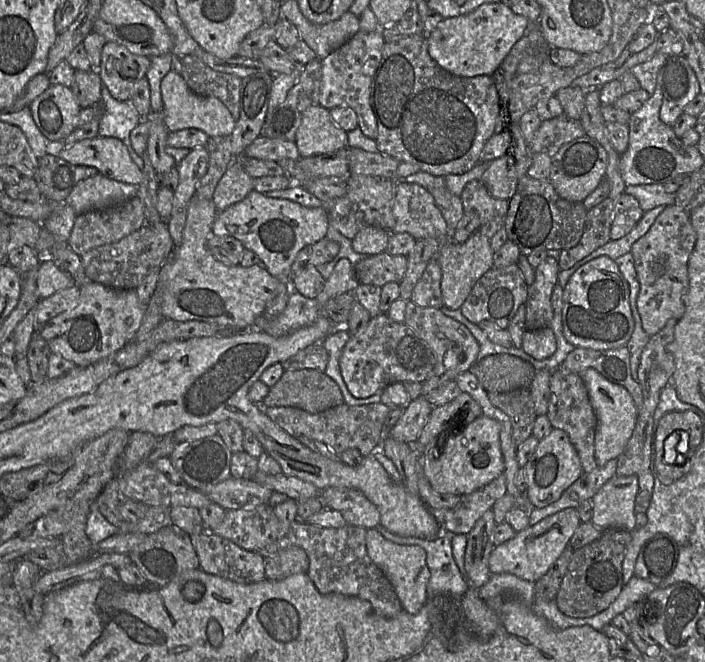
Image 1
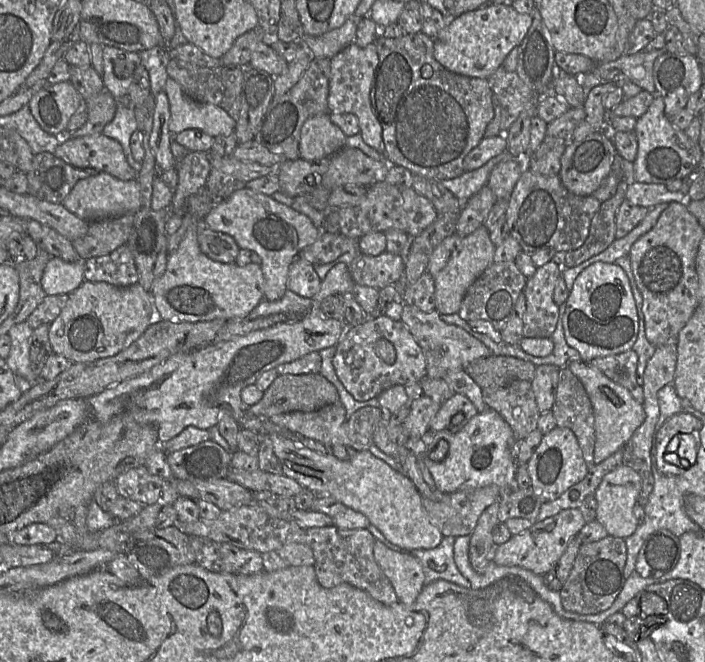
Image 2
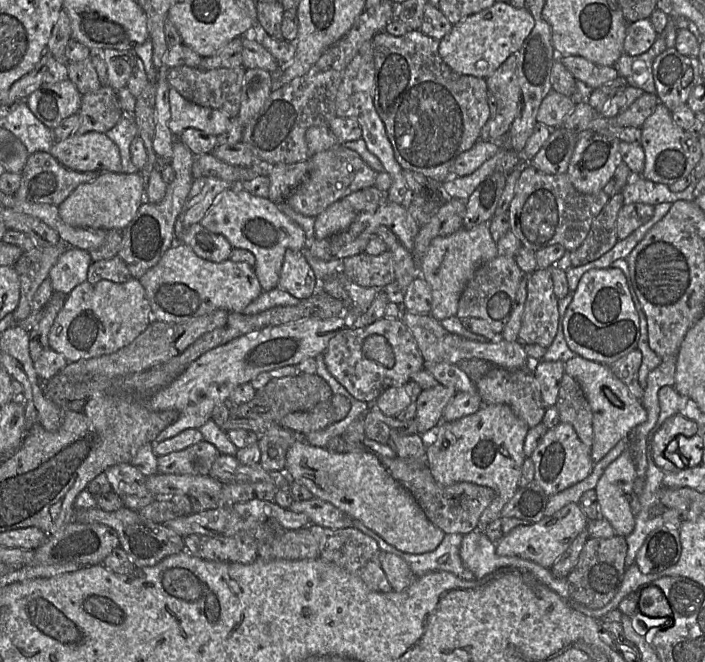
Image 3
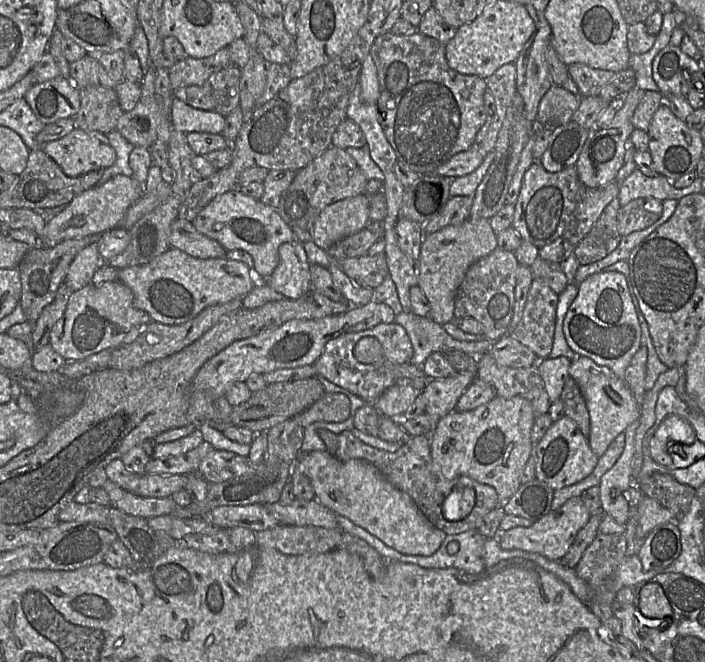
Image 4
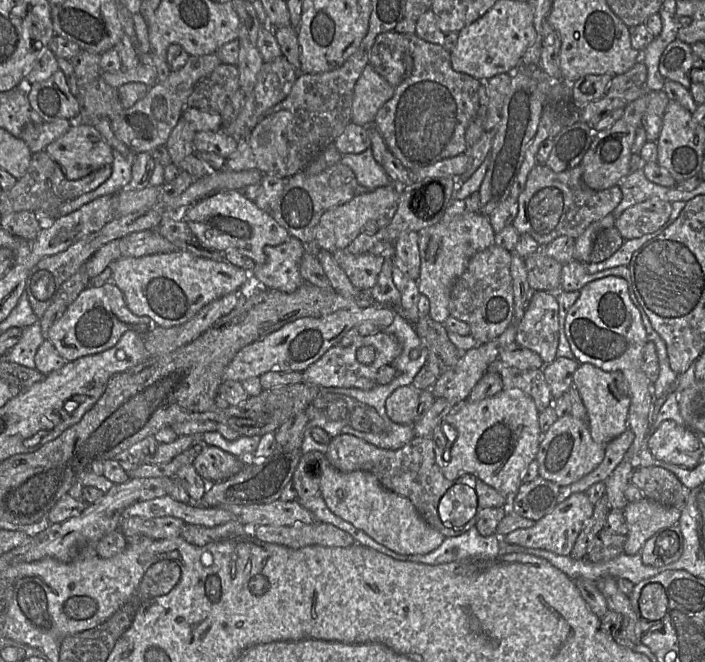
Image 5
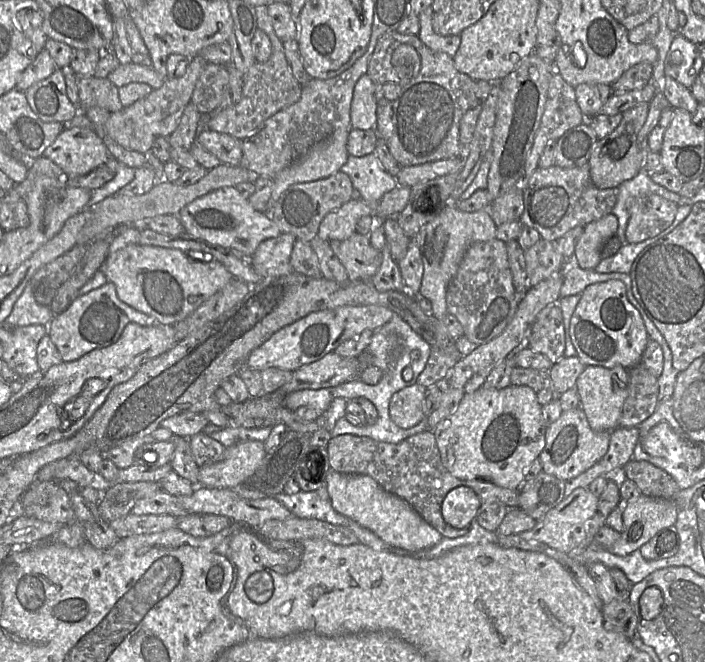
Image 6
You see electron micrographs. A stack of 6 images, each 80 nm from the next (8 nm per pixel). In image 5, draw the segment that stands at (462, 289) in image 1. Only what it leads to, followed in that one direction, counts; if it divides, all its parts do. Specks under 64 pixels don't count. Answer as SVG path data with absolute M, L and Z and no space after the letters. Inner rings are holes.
M476 212L455 217L443 215L438 223L418 233L420 253L418 290L429 300L429 317L443 324L450 316L449 300L453 285L477 252L495 244L495 232L488 216Z

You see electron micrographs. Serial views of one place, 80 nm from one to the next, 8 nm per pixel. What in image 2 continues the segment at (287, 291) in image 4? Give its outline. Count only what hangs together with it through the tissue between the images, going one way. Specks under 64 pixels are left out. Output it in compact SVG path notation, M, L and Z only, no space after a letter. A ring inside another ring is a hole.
M297 256L289 268L287 289L305 298L312 299L319 291L321 280L313 264Z

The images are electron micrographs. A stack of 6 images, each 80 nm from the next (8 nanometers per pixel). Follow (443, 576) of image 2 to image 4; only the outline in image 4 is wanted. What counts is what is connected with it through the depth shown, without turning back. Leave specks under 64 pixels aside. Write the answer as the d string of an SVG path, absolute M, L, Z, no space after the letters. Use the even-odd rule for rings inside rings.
M477 529L449 535L440 548L430 556L406 555L400 553L400 562L412 563L424 568L457 568L469 574L480 574L485 570L485 541ZM450 542L459 544L459 551L450 555L447 547Z

